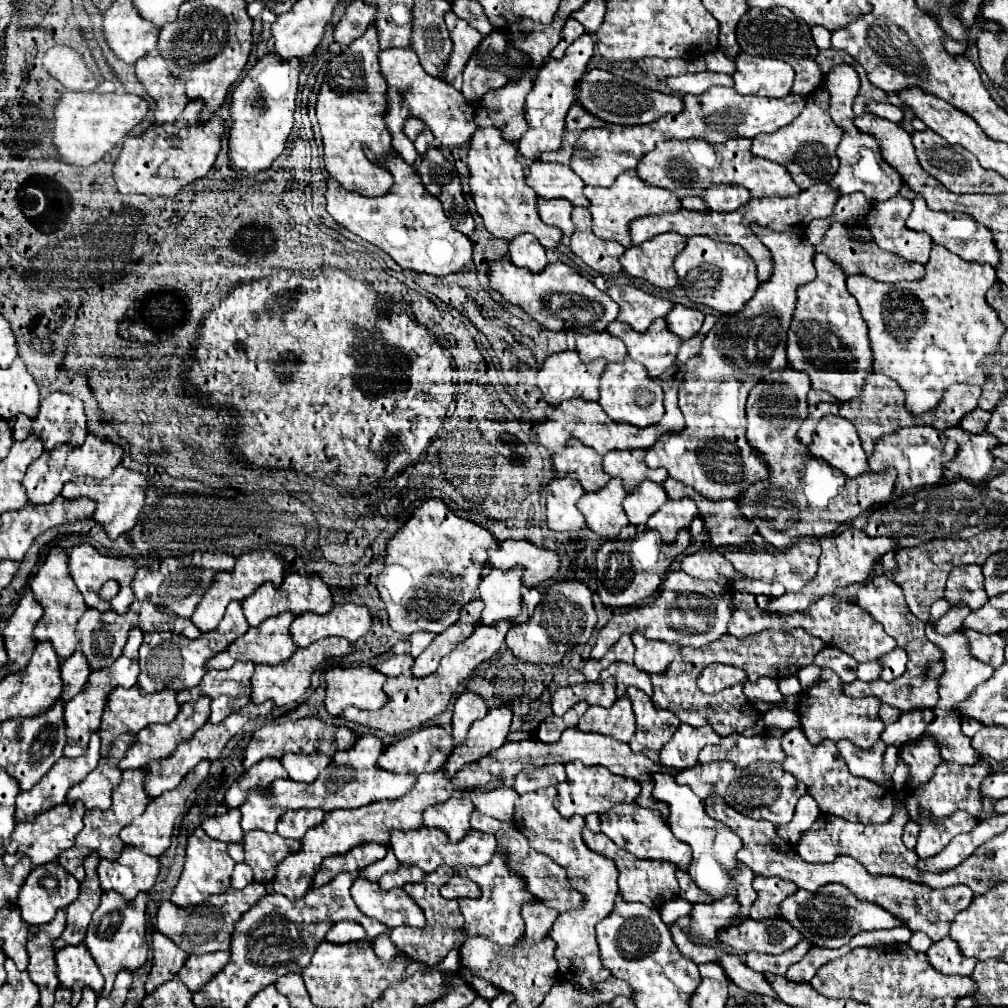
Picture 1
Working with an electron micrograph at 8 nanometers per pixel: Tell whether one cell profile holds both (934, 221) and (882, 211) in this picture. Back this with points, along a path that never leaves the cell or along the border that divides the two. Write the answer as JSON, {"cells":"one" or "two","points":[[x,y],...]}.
{"cells":"two","points":[[912,202],[913,209],[906,221],[907,228],[916,230],[918,233],[927,233],[931,240],[933,240],[934,245]]}

